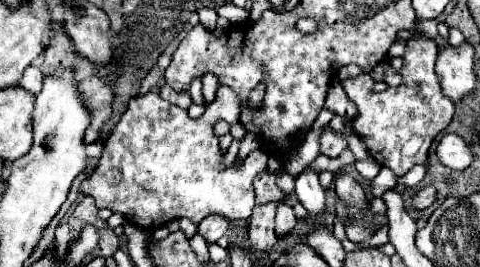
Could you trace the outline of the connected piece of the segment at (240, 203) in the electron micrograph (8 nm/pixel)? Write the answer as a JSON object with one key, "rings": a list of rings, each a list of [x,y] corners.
{"rings":[[[224,85],[218,87],[215,100],[199,120],[189,118],[187,110],[163,100],[157,92],[135,96],[105,140],[99,166],[81,184],[81,192],[93,196],[97,208],[109,208],[147,232],[179,218],[189,218],[193,224],[199,224],[207,214],[221,214],[231,222],[245,222],[253,210],[253,178],[267,168],[267,154],[257,150],[261,146],[257,134],[247,132],[237,158],[247,156],[251,150],[255,152],[227,168],[219,138],[213,134],[217,120],[237,122],[241,106],[235,90]]]}

